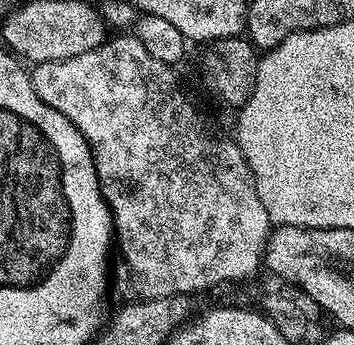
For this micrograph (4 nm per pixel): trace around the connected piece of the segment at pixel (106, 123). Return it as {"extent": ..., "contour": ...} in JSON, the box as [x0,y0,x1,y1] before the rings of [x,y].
{"extent":[30,35,273,301],"contour":[[[115,35],[115,38],[104,40],[93,51],[85,51],[85,55],[77,55],[60,61],[41,61],[30,70],[31,82],[39,98],[49,107],[61,111],[77,131],[87,141],[91,153],[95,156],[95,170],[99,187],[103,191],[103,200],[111,211],[113,237],[117,249],[123,252],[123,274],[119,281],[128,293],[128,298],[152,301],[158,297],[182,297],[199,295],[202,289],[211,289],[214,285],[223,285],[226,281],[243,281],[258,271],[259,265],[265,261],[265,242],[272,232],[273,222],[265,211],[265,203],[261,203],[261,195],[257,195],[255,177],[247,165],[245,155],[241,151],[238,140],[234,136],[226,137],[211,126],[211,121],[187,98],[185,90],[179,86],[179,77],[172,66],[153,59],[145,47],[133,35]]]}

